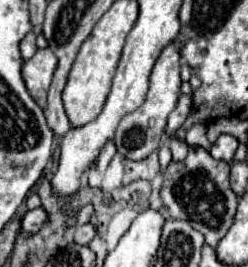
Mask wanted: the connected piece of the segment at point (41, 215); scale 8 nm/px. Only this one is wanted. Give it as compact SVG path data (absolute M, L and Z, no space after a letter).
M35 208L35 210L27 210L25 216L23 216L23 222L21 222L21 228L29 234L35 234L39 232L49 220L49 214L45 208Z

